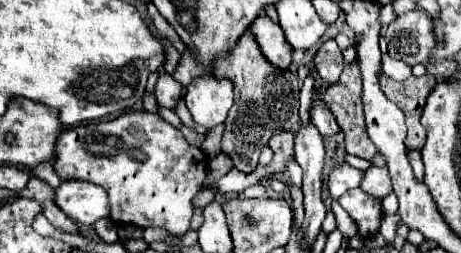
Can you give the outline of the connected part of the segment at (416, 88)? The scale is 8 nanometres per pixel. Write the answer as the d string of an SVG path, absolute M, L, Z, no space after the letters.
M379 72L379 80L381 80L381 88L385 88L385 96L395 102L403 114L407 116L407 138L405 138L405 146L407 148L421 148L425 142L425 130L421 126L421 112L423 106L429 98L429 94L433 92L437 80L433 78L433 74L425 74L421 78L411 76L405 82L397 82L389 76L385 76L383 72Z

